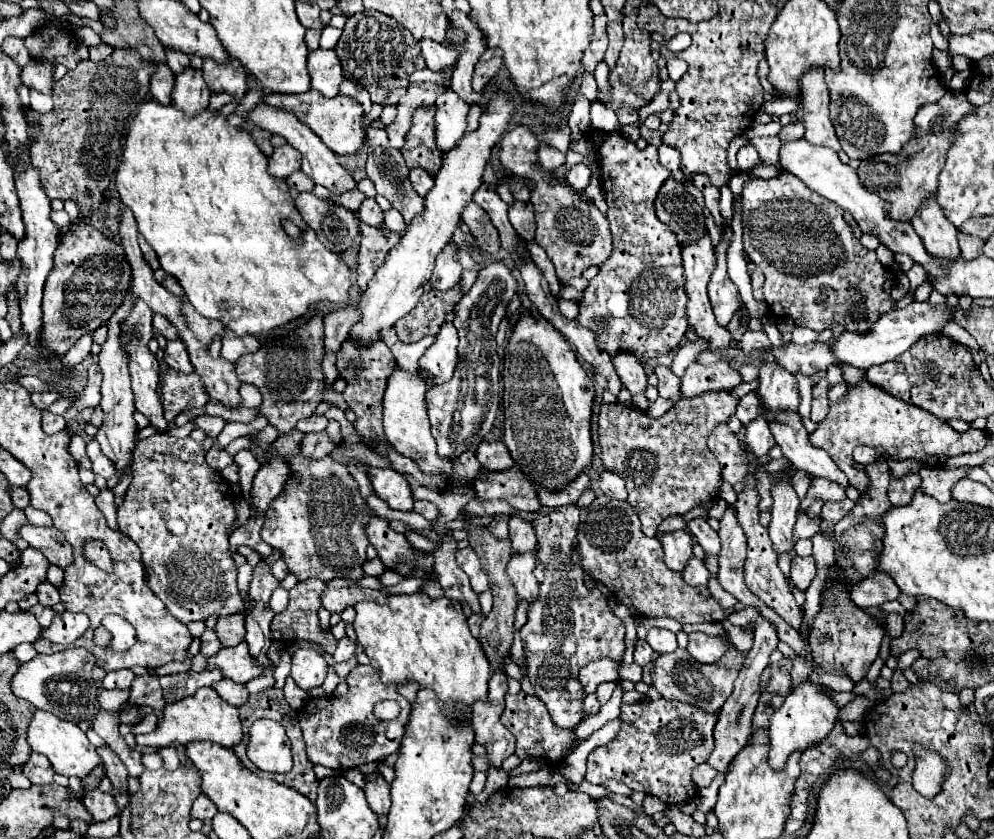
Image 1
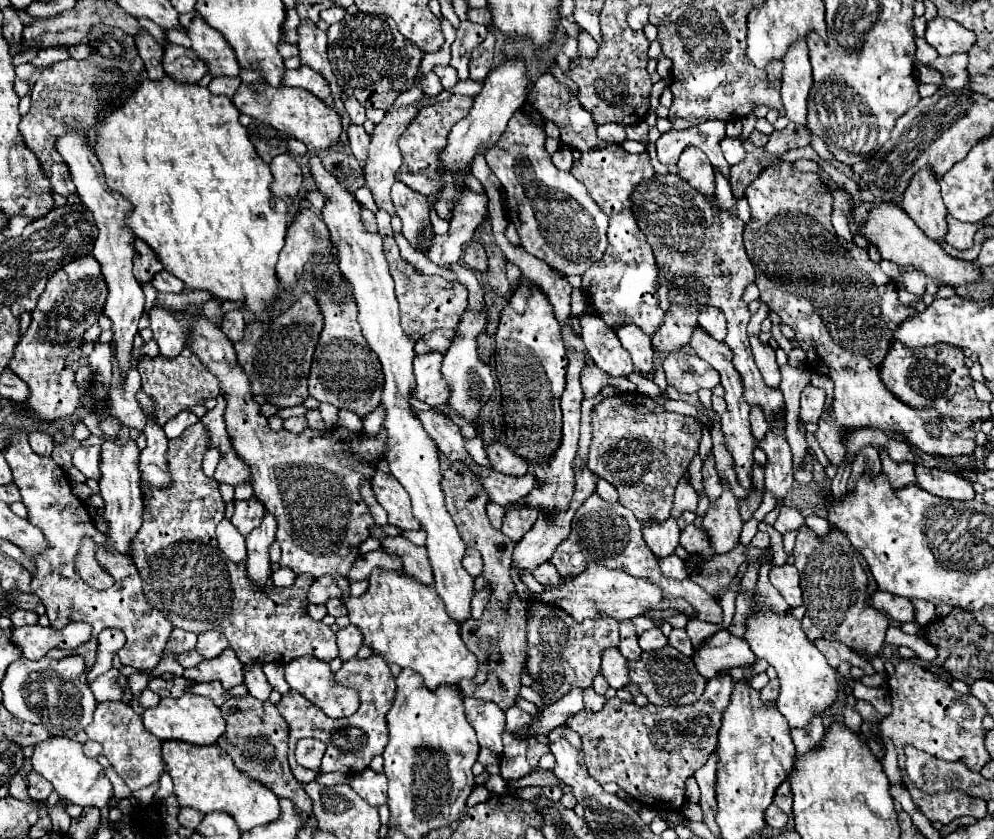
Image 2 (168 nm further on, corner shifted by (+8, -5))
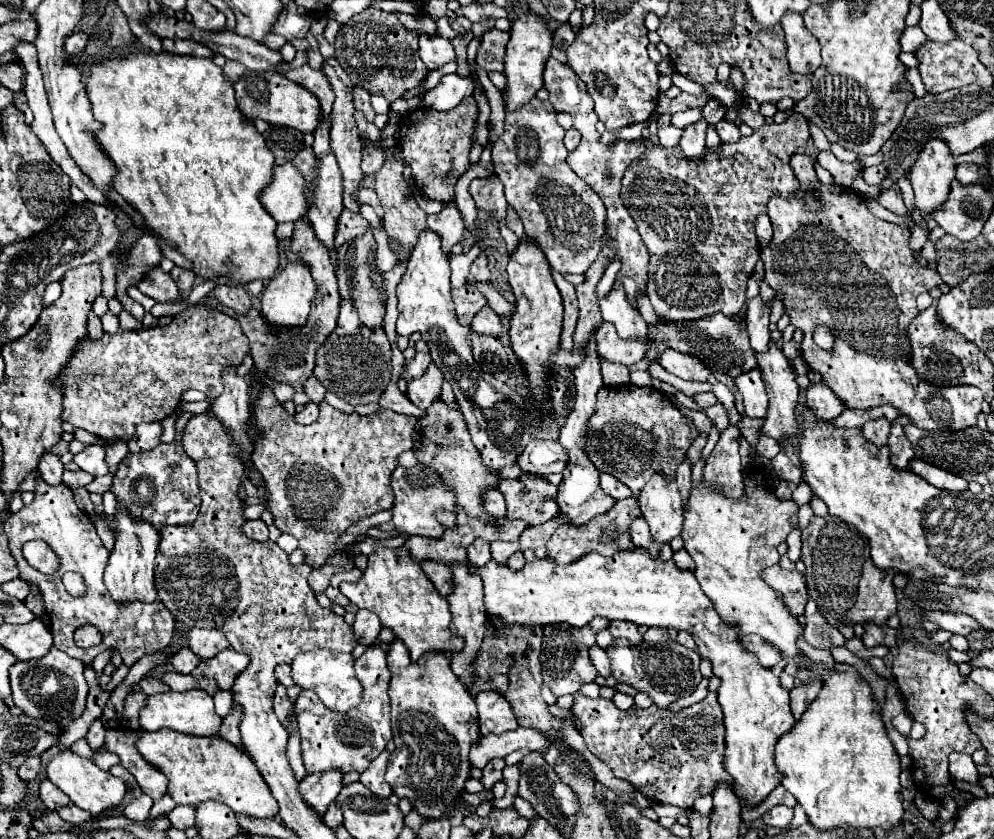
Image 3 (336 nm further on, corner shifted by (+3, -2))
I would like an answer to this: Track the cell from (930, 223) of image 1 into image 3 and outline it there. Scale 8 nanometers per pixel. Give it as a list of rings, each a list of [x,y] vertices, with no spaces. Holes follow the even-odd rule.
[[[940,139],[924,145],[924,151],[920,151],[920,159],[916,159],[910,173],[910,183],[916,193],[916,207],[922,215],[942,209],[948,201],[954,175],[956,165],[948,145],[940,143]]]

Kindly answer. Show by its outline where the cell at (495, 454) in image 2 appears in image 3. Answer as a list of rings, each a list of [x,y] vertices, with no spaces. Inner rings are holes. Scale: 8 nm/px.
[[[532,439],[528,447],[518,455],[518,465],[526,473],[546,475],[546,473],[562,473],[568,455],[558,441],[550,439]]]

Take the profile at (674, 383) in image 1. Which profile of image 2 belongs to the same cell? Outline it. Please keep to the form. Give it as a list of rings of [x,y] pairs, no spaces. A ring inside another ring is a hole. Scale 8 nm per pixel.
[[[623,324],[615,326],[615,334],[621,340],[621,346],[631,354],[635,368],[643,372],[653,370],[653,348],[651,348],[651,338],[639,330],[635,324]]]

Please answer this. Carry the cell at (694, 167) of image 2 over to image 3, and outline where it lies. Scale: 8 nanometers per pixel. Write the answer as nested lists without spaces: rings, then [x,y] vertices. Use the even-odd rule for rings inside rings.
[[[704,117],[698,123],[688,125],[684,129],[684,139],[680,139],[680,147],[688,159],[700,159],[702,153],[706,151],[706,143],[704,143],[706,129],[708,129],[708,123]]]

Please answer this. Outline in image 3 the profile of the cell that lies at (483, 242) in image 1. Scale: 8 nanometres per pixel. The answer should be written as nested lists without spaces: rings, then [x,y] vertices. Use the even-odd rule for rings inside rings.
[[[482,251],[476,261],[470,265],[470,275],[468,281],[490,281],[490,271],[488,271],[488,259],[486,253]]]

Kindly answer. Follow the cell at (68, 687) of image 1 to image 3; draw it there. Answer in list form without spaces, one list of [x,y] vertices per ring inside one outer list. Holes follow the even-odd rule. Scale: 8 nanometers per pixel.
[[[56,647],[50,649],[48,655],[40,659],[28,659],[28,661],[16,661],[10,667],[10,683],[12,683],[12,699],[18,709],[22,709],[26,715],[34,719],[44,719],[56,723],[60,729],[66,729],[74,719],[78,719],[86,709],[86,695],[88,695],[88,683],[84,679],[84,663],[64,655]],[[58,679],[60,681],[60,695],[56,699],[56,705],[48,705],[48,681]]]

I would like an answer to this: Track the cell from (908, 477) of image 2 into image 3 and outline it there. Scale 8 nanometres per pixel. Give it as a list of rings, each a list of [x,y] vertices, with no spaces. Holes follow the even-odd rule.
[[[902,425],[892,427],[890,439],[888,439],[888,449],[890,449],[890,461],[896,469],[910,469],[910,461],[914,459],[914,451],[912,451],[908,439],[904,439]]]

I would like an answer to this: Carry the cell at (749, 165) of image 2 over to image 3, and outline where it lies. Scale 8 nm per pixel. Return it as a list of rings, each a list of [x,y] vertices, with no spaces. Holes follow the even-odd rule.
[[[792,115],[780,125],[764,125],[750,137],[740,137],[740,143],[724,143],[720,151],[708,149],[704,153],[704,159],[684,159],[684,155],[680,155],[680,147],[676,151],[664,151],[664,147],[658,145],[630,163],[622,179],[620,199],[636,221],[642,241],[650,251],[648,299],[660,321],[686,323],[706,317],[706,313],[722,311],[734,323],[744,323],[746,283],[760,259],[754,219],[760,211],[766,209],[766,203],[774,195],[774,189],[782,197],[798,191],[800,185],[796,183],[788,163],[798,147],[806,147],[808,141],[808,121],[802,115]]]

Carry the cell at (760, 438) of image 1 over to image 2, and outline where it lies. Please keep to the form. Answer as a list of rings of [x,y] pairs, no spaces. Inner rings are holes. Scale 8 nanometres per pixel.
[[[751,406],[751,432],[753,438],[763,438],[767,432],[767,420],[763,418],[763,410],[759,410],[759,406]]]

